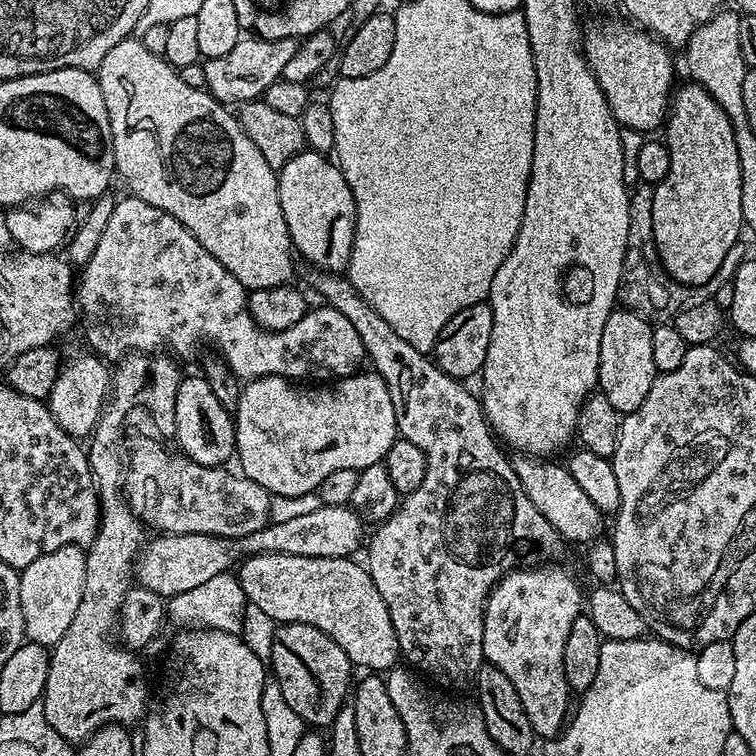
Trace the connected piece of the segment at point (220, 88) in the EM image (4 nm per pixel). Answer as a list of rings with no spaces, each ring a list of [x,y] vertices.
[[[241,38],[234,46],[234,50],[230,50],[230,54],[222,54],[222,58],[203,61],[206,70],[206,90],[225,106],[239,106],[250,100],[259,100],[273,82],[283,77],[286,62],[294,58],[299,46],[299,39]]]

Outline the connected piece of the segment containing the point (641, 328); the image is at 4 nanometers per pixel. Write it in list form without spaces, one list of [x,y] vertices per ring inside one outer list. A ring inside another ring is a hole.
[[[623,306],[613,310],[610,318],[606,318],[606,326],[602,326],[602,350],[598,354],[598,388],[614,405],[614,410],[622,414],[638,410],[638,406],[646,402],[646,394],[650,394],[650,386],[654,386],[656,381],[658,373],[654,366],[652,329],[653,325],[649,321]]]

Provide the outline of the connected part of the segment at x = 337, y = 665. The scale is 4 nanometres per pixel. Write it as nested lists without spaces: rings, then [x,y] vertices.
[[[282,624],[273,634],[273,650],[270,659],[270,672],[276,675],[275,687],[282,690],[286,703],[304,720],[305,725],[316,730],[324,730],[338,718],[338,710],[349,703],[354,688],[352,672],[354,666],[334,642],[322,630],[305,624]]]

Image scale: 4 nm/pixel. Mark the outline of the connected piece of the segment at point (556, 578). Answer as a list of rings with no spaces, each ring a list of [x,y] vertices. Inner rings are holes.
[[[552,562],[547,566],[524,566],[509,572],[488,595],[488,605],[484,611],[484,659],[510,678],[525,714],[529,716],[530,726],[540,738],[559,737],[569,719],[570,689],[562,670],[562,654],[566,654],[566,638],[570,635],[570,626],[574,626],[574,618],[582,615],[582,592],[580,596],[575,578],[558,565]]]

